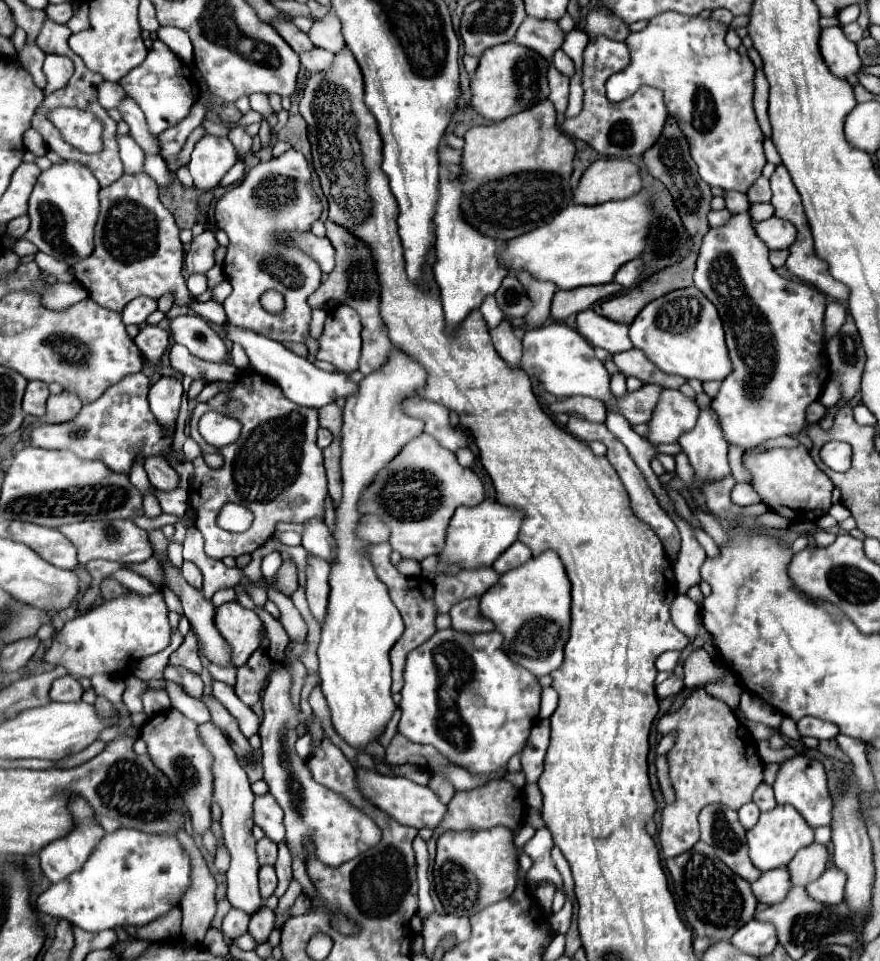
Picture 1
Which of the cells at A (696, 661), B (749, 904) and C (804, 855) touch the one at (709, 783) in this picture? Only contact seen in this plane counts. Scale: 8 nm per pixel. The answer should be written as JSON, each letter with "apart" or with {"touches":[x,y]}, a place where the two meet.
{"A":{"touches":[695,687]},"B":{"touches":[683,852]},"C":"apart"}

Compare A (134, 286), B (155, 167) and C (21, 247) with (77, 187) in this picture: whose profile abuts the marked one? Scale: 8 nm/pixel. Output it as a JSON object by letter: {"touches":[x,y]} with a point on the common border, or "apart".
{"A":{"touches":[93,230]},"B":"apart","C":{"touches":[31,242]}}

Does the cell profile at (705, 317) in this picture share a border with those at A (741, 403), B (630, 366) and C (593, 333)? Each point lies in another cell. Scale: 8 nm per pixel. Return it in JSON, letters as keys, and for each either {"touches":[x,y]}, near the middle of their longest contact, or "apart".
{"A":{"touches":[722,326]},"B":{"touches":[657,366]},"C":{"touches":[629,338]}}

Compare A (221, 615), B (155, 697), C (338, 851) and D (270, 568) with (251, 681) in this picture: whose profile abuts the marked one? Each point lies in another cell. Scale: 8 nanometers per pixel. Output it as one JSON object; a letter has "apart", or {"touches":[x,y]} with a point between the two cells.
{"A":{"touches":[248,658]},"B":"apart","C":{"touches":[263,690]},"D":"apart"}

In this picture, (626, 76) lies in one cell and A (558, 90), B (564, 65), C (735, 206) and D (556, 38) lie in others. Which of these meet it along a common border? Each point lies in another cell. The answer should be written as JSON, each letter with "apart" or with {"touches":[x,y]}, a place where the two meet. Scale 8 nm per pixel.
{"A":"apart","B":"apart","C":{"touches":[737,191]},"D":"apart"}

